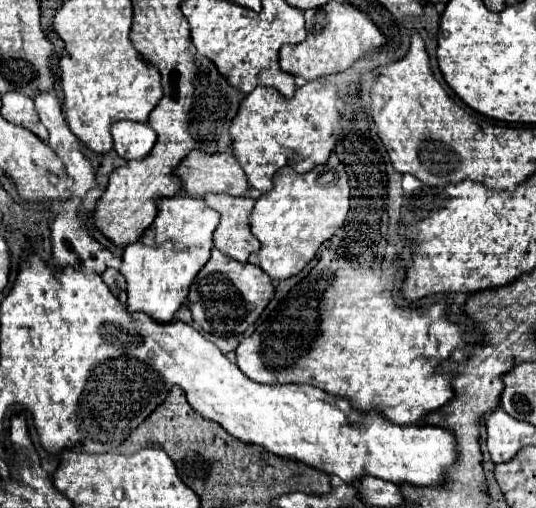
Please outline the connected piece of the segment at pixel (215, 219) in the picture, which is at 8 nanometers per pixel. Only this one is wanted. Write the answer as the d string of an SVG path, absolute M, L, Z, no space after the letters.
M187 194L173 198L177 204L159 204L159 214L145 230L143 240L125 246L119 268L127 280L127 312L143 312L159 324L169 324L185 304L193 278L209 260L213 232L219 224L219 212L205 206L203 198L191 198Z

